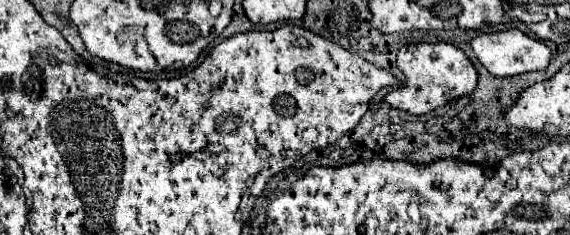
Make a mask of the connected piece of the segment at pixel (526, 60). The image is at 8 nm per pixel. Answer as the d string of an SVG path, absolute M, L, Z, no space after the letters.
M508 29L502 33L490 33L490 35L482 33L482 35L474 37L470 45L472 45L478 61L492 75L498 75L498 77L512 77L512 75L520 75L520 73L528 73L528 71L546 69L550 63L550 57L552 57L552 51L546 47L544 41L528 37L520 29Z

